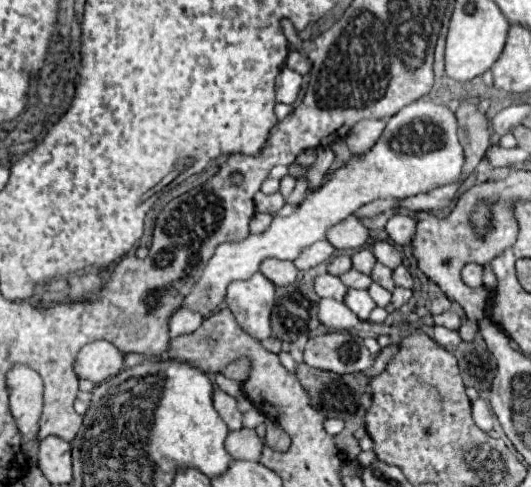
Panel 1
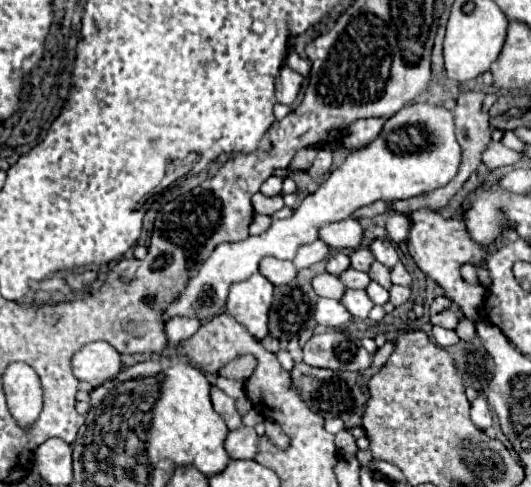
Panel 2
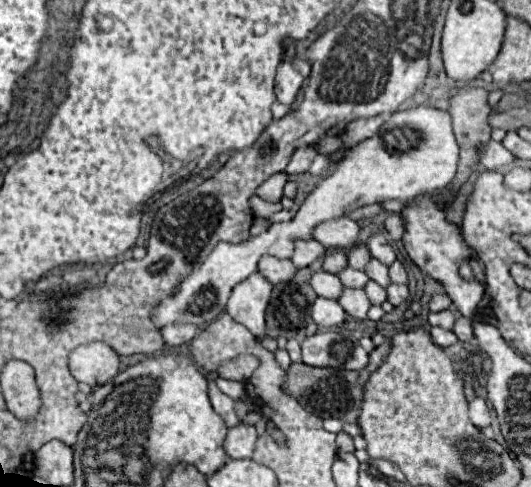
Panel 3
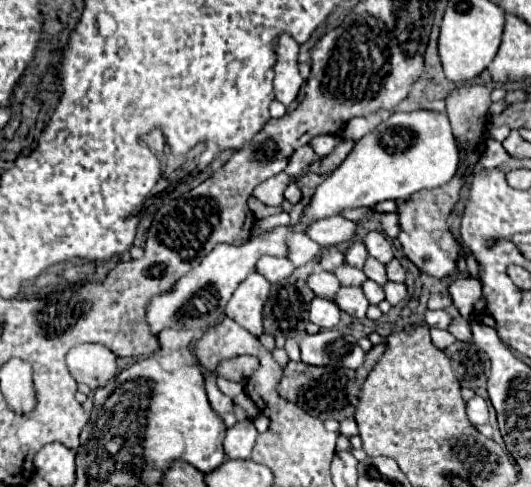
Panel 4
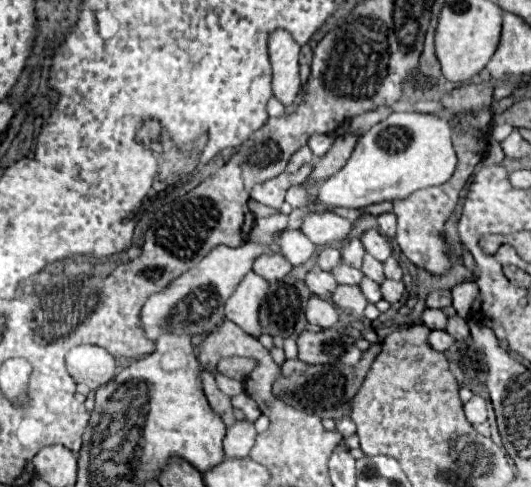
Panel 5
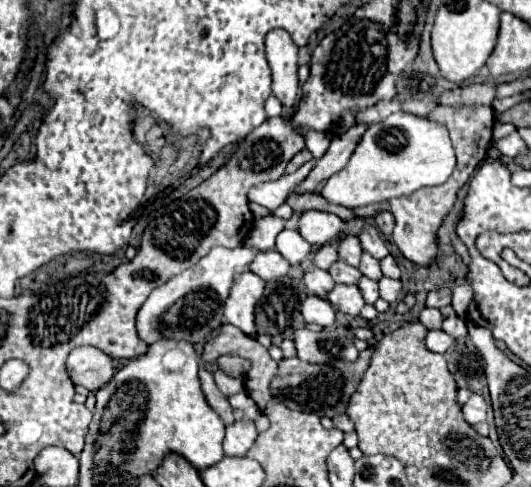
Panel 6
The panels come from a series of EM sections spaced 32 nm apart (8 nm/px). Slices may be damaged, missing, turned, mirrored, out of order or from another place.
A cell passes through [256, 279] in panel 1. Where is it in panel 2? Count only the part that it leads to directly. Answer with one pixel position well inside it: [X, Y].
[249, 302]

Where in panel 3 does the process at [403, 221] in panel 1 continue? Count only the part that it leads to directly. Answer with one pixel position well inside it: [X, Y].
[395, 225]

